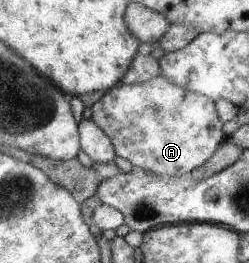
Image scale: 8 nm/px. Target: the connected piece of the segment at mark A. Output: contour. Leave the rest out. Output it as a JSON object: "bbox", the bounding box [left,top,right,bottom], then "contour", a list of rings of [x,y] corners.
{"bbox":[91,75,227,178],"contour":[[[162,75],[147,83],[115,87],[91,109],[91,118],[111,137],[117,155],[161,178],[192,172],[209,161],[227,141],[217,103],[207,95],[187,91]]]}

